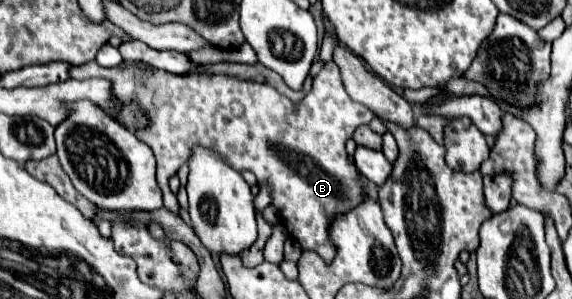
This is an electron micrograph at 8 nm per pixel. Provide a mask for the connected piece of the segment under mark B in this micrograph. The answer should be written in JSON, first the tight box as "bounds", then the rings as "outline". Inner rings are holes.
{"bounds":[71,61,373,263],"outline":[[[89,61],[89,63],[83,63],[83,65],[73,67],[73,69],[71,69],[71,77],[73,77],[73,79],[95,79],[95,77],[107,79],[107,81],[111,83],[113,95],[115,95],[119,101],[123,101],[125,105],[127,105],[127,103],[137,103],[137,105],[141,105],[141,109],[145,111],[145,117],[147,117],[147,127],[145,127],[145,129],[139,129],[135,135],[137,135],[143,143],[147,143],[147,145],[151,147],[151,151],[155,153],[155,159],[157,159],[157,183],[159,183],[159,187],[161,187],[163,193],[163,205],[165,209],[169,209],[169,211],[173,211],[175,215],[179,215],[179,203],[176,195],[170,190],[169,180],[171,179],[171,175],[175,175],[177,169],[187,161],[187,157],[189,157],[189,153],[191,153],[191,147],[197,145],[197,143],[201,143],[201,145],[205,145],[205,147],[211,147],[213,151],[219,151],[219,153],[229,161],[231,167],[237,167],[237,171],[251,171],[251,173],[255,173],[257,183],[259,183],[259,185],[267,185],[267,187],[271,189],[273,205],[277,207],[277,211],[279,211],[279,215],[281,215],[283,227],[287,229],[287,233],[289,233],[291,237],[295,235],[295,239],[301,243],[303,249],[313,249],[313,251],[317,251],[327,263],[335,257],[335,249],[333,249],[333,245],[331,245],[331,241],[329,241],[329,237],[327,237],[327,225],[329,225],[329,221],[331,221],[333,215],[345,213],[345,211],[353,209],[353,207],[359,203],[361,193],[363,193],[363,185],[361,185],[361,181],[357,179],[357,169],[355,169],[353,163],[347,161],[345,141],[353,137],[355,129],[357,129],[361,123],[363,123],[363,125],[369,125],[369,121],[373,119],[373,113],[371,113],[365,105],[355,103],[353,99],[349,99],[349,93],[345,91],[345,85],[341,83],[341,71],[337,71],[337,65],[335,65],[333,61],[325,63],[325,67],[317,73],[317,77],[315,77],[315,81],[313,81],[313,89],[305,95],[305,99],[299,103],[297,109],[295,109],[295,105],[293,105],[285,95],[277,93],[277,91],[275,91],[271,85],[267,85],[267,83],[241,81],[241,79],[233,79],[233,77],[225,77],[225,75],[211,75],[211,77],[203,77],[203,75],[173,75],[173,73],[167,73],[167,71],[161,71],[161,69],[153,69],[153,67],[147,65],[147,63],[129,63],[129,61],[121,61],[121,63],[115,65],[115,67],[101,67],[101,65],[97,65],[97,61]]]}

